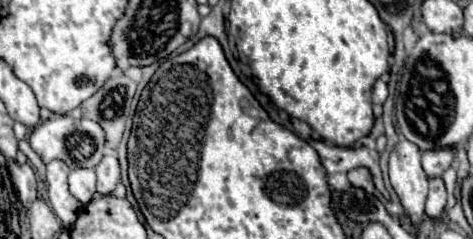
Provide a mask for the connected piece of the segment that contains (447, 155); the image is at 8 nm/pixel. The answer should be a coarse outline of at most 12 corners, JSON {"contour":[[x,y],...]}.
{"contour":[[429,149],[423,169],[429,177],[441,177],[451,165],[455,149]]}

